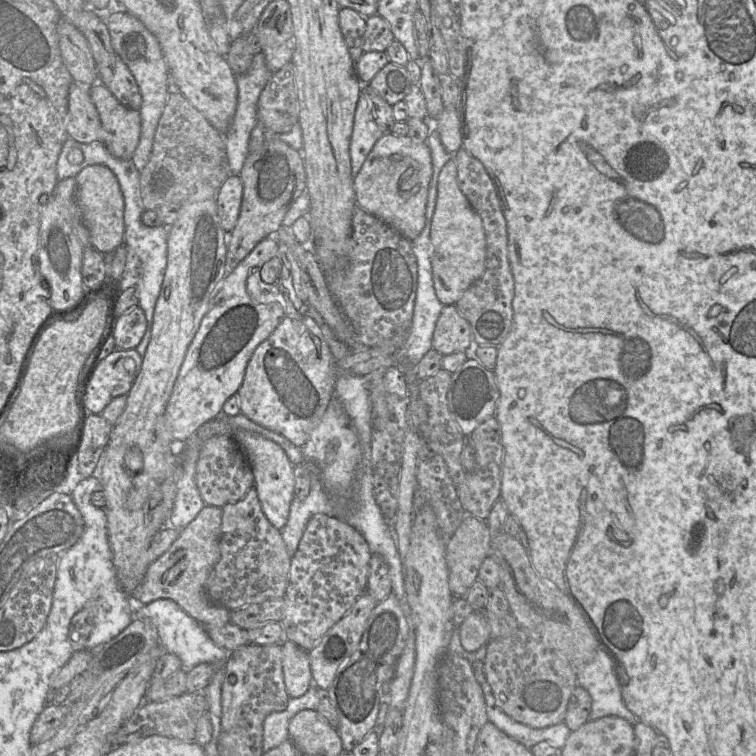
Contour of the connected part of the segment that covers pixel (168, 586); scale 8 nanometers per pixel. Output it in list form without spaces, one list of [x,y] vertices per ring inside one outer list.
[[[205,505],[193,521],[183,528],[170,548],[153,561],[132,595],[135,605],[158,599],[171,599],[201,625],[224,626],[230,622],[228,609],[213,604],[206,595],[207,580],[220,559],[222,508]]]

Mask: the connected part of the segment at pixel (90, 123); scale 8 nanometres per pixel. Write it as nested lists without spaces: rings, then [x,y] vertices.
[[[73,82],[68,93],[66,131],[80,143],[103,142],[99,114],[90,96],[90,88]]]

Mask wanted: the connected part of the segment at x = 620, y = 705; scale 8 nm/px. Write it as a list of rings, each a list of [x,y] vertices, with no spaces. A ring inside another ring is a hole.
[[[600,647],[590,663],[575,671],[577,685],[585,688],[592,698],[589,720],[617,716],[634,726],[638,719],[624,703],[614,659],[605,647]]]

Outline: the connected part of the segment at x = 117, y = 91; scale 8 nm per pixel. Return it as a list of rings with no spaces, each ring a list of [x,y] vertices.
[[[117,55],[113,76],[105,86],[122,105],[134,110],[140,109],[142,101],[140,90],[132,73]]]

